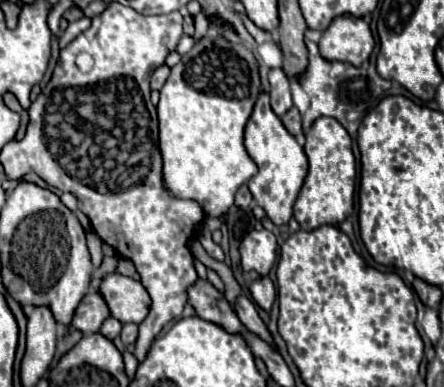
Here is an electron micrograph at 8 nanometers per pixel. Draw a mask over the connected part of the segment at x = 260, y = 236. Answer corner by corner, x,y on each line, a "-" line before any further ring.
253,229
243,237
239,253
241,253
241,267
245,273
257,271
261,275
267,275
277,261
277,239
267,229
261,231

